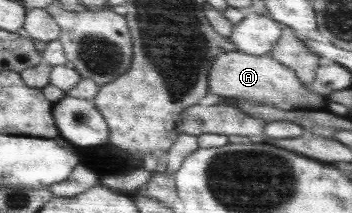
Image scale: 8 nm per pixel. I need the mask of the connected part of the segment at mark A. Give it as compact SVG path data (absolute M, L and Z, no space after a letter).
M241 51L222 52L214 58L207 75L208 92L214 96L245 99L255 103L281 106L289 104L289 108L323 108L325 100L319 94L313 94L309 86L297 80L295 72L283 64L279 64L269 55L252 55Z

